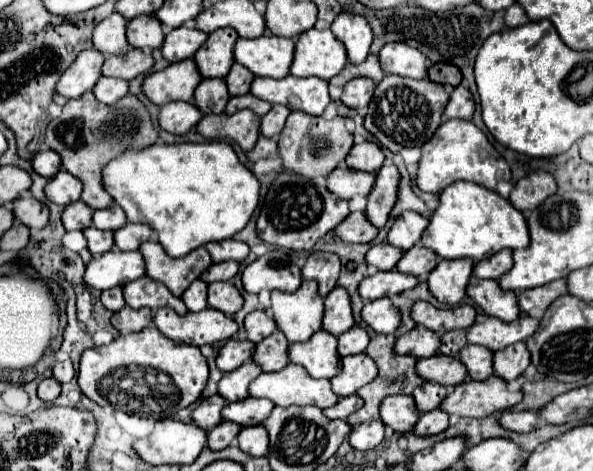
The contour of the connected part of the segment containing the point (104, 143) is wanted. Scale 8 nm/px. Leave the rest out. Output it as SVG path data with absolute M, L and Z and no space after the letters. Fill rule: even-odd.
M88 91L80 99L70 99L62 107L62 115L52 119L46 129L46 147L58 151L62 157L62 167L84 183L82 201L92 209L104 209L114 203L112 197L104 193L104 185L100 185L100 169L104 169L104 165L108 165L112 157L118 157L128 149L146 149L156 141L158 129L154 127L152 115L146 105L132 93L128 93L116 105L100 105L94 93ZM68 133L76 135L74 145L64 143L64 137Z

